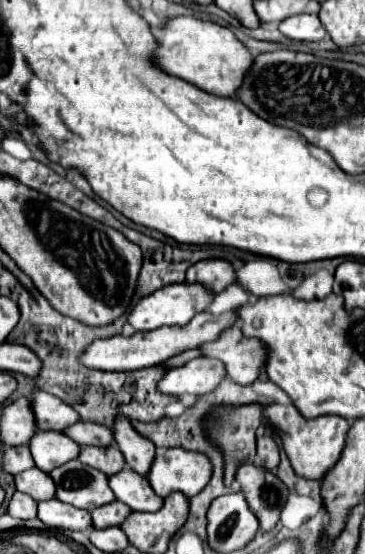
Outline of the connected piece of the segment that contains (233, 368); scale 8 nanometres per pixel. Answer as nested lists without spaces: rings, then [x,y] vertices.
[[[239,325],[229,327],[217,341],[201,345],[201,351],[205,357],[221,359],[227,367],[227,375],[239,385],[251,385],[259,377],[269,355],[265,343],[259,339],[247,339]]]

